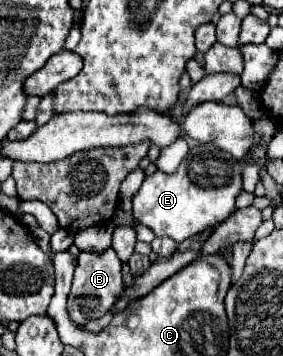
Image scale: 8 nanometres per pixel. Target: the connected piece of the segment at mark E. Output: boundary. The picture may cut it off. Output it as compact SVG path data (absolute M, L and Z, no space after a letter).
M185 139L189 141L189 153L177 171L155 171L151 177L145 177L139 193L133 197L133 217L147 225L157 237L171 237L177 243L225 221L235 211L235 199L243 191L241 161L211 143Z

